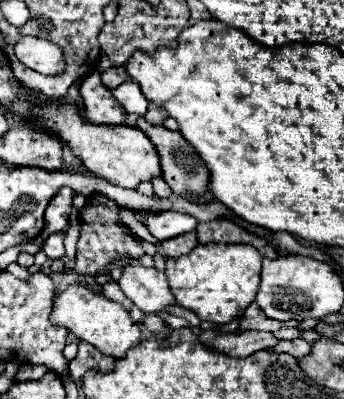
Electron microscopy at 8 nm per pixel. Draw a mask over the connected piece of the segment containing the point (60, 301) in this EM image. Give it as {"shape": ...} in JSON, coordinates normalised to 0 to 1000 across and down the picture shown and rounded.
{"shape":[[[238,712],[198,717],[157,747],[145,812],[192,822],[227,852],[244,852],[297,887],[320,887],[337,897],[355,897],[390,862],[407,857],[407,817],[378,802],[372,777],[360,777],[343,757],[314,752],[302,737],[273,737]]]}

